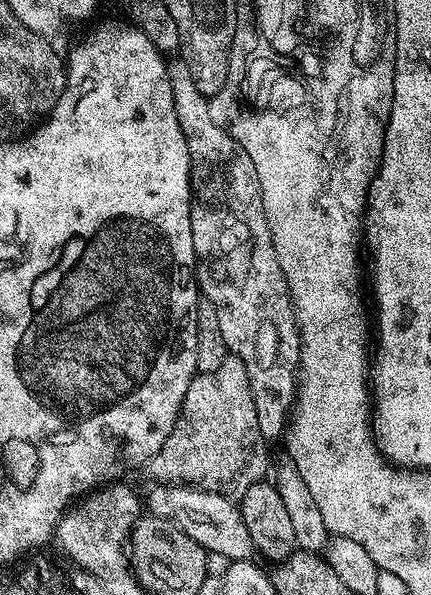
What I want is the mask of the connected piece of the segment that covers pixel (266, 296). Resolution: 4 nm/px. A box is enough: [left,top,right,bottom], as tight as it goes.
[168,58,301,441]

